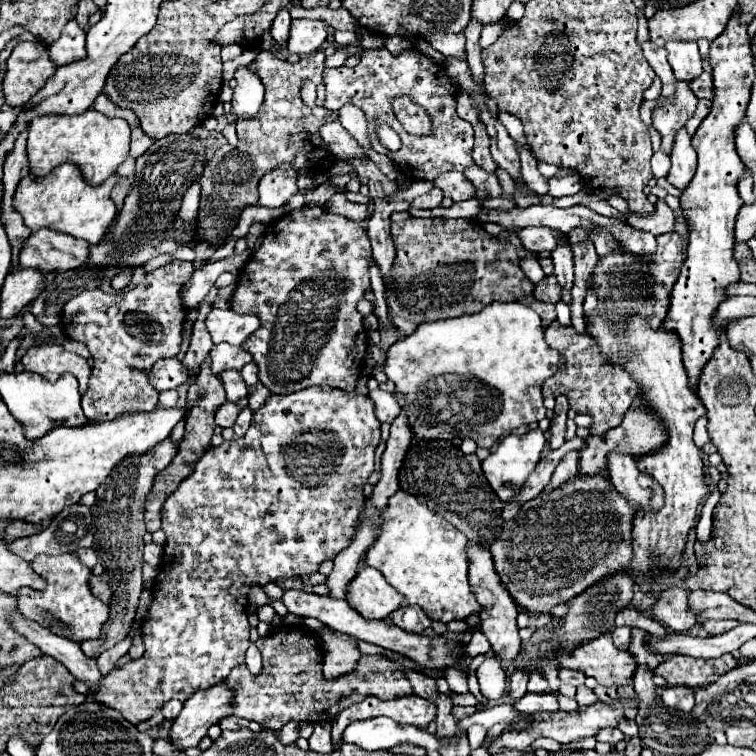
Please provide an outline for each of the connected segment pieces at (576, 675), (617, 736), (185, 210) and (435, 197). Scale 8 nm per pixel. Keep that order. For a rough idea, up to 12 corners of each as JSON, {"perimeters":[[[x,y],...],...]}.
{"perimeters":[[[560,670],[560,680],[578,688],[586,676],[574,670]],[[604,728],[594,736],[598,742],[618,744],[624,734],[618,728]],[[200,176],[186,190],[180,216],[186,226],[198,214]],[[440,188],[418,196],[416,208],[436,208],[444,198]]]}

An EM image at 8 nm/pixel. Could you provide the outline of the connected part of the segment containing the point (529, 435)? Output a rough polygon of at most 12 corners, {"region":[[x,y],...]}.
{"region":[[538,428],[500,440],[482,472],[502,502],[538,464]]}

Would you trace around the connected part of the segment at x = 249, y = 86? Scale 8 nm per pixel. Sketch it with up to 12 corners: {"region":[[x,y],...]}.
{"region":[[238,66],[232,110],[252,118],[262,106],[264,84]]}

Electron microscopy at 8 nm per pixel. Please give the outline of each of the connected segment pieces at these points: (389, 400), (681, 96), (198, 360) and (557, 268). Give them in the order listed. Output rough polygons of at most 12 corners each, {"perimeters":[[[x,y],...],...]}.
{"perimeters":[[[376,390],[370,398],[376,402],[376,418],[392,424],[400,414],[394,394]],[[678,82],[674,104],[654,110],[652,126],[662,152],[672,152],[674,134],[696,110],[698,98]],[[210,304],[200,308],[194,322],[192,342],[182,360],[190,376],[198,376],[200,364],[214,346],[204,328]],[[554,230],[554,276],[562,300],[570,304],[574,282],[574,254],[562,232]]]}

